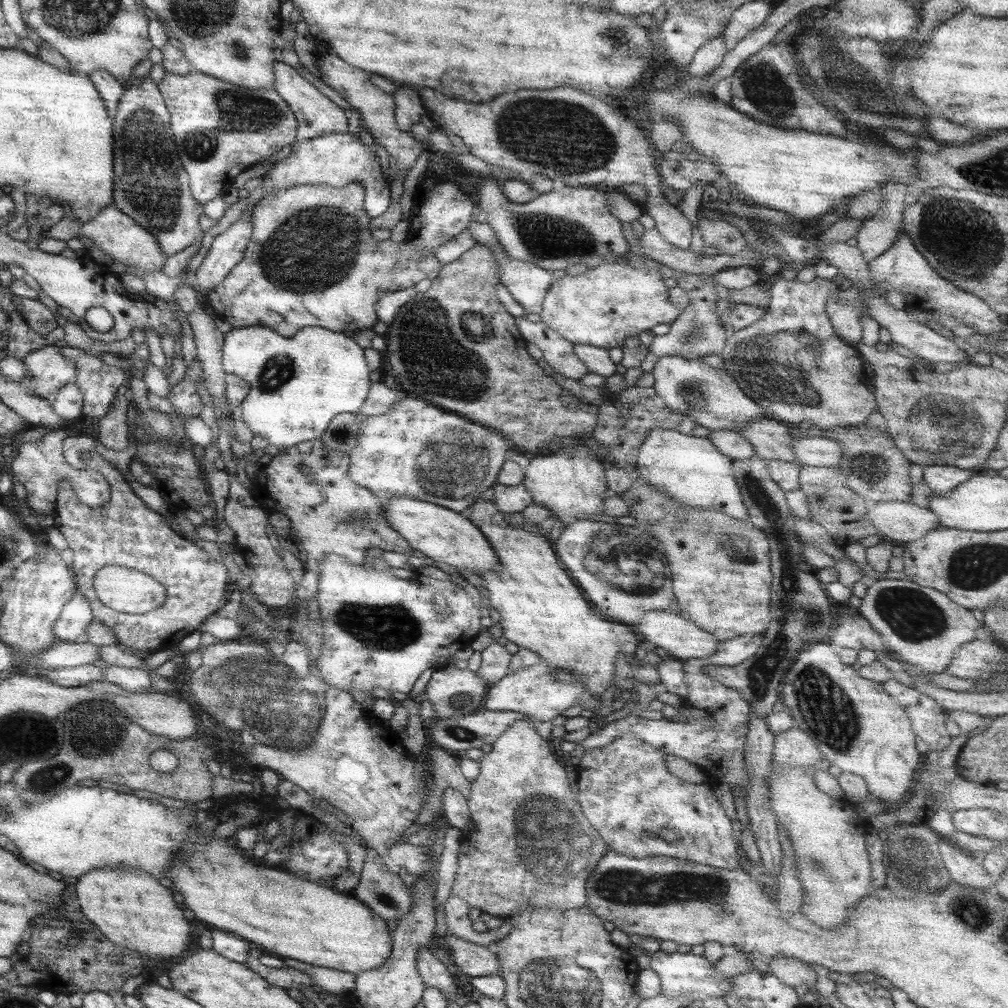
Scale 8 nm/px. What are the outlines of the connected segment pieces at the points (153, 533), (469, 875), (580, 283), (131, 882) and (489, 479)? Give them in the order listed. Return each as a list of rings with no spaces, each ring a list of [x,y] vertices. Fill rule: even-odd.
[[[70,434],[63,440],[65,445],[65,455],[71,461],[71,465],[78,470],[90,472],[97,470],[111,486],[110,498],[100,507],[91,507],[84,504],[74,492],[72,485],[68,481],[60,481],[57,501],[55,504],[54,526],[60,530],[64,536],[68,548],[74,554],[74,561],[71,569],[76,575],[77,589],[90,602],[92,616],[95,620],[106,625],[117,638],[120,646],[134,648],[134,651],[148,651],[158,653],[165,649],[172,649],[180,644],[180,641],[191,632],[198,630],[199,626],[209,617],[226,605],[229,600],[232,583],[227,568],[223,562],[210,558],[209,554],[195,546],[184,536],[180,536],[171,530],[171,526],[165,518],[158,512],[146,507],[146,504],[134,493],[128,485],[120,471],[114,467],[110,461],[104,459],[102,455],[94,450],[94,440],[90,435],[71,436]],[[82,452],[89,452],[90,458],[82,459]],[[103,567],[134,568],[154,578],[164,589],[166,589],[166,600],[155,609],[145,612],[143,615],[133,615],[115,611],[108,608],[96,597],[94,589],[95,574]]]
[[[522,718],[513,722],[492,745],[492,751],[484,753],[479,758],[480,772],[471,782],[471,789],[467,798],[469,815],[473,822],[471,833],[463,836],[458,851],[457,870],[451,887],[451,896],[458,896],[464,902],[468,902],[472,908],[480,908],[486,914],[492,916],[501,916],[510,918],[513,914],[525,910],[525,908],[552,908],[558,910],[572,910],[586,906],[589,899],[586,894],[586,883],[590,872],[598,864],[598,861],[609,851],[604,844],[604,839],[600,833],[589,823],[589,820],[583,815],[580,804],[577,802],[577,794],[572,791],[568,781],[567,771],[561,766],[554,754],[548,747],[548,740],[538,735],[535,729],[535,723],[528,719]]]
[[[602,262],[588,268],[584,274],[566,275],[554,280],[543,300],[543,310],[539,313],[541,322],[555,330],[562,338],[573,344],[587,344],[596,348],[610,349],[622,347],[644,330],[651,330],[656,324],[672,324],[682,310],[669,301],[668,287],[656,269],[644,271],[628,263]]]
[[[101,868],[96,872],[90,872],[78,880],[76,886],[78,904],[80,910],[86,914],[86,918],[110,941],[122,948],[129,948],[148,956],[151,964],[170,958],[182,958],[186,952],[186,946],[190,944],[190,922],[184,918],[182,908],[174,900],[172,892],[164,888],[158,880],[148,876],[146,872],[138,870],[126,870],[126,868]]]
[[[401,398],[384,414],[368,417],[366,421],[361,422],[356,448],[349,452],[348,474],[356,484],[371,490],[382,500],[393,496],[407,496],[443,505],[461,514],[495,485],[497,474],[507,459],[510,448],[506,438],[493,429],[466,418],[462,420],[422,400]]]

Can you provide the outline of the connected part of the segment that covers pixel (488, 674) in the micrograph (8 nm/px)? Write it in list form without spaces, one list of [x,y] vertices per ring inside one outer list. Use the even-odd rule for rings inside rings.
[[[496,641],[482,650],[482,664],[476,674],[491,686],[509,673],[511,655]]]

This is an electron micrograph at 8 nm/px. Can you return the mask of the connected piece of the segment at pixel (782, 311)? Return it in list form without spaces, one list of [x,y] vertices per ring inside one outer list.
[[[777,276],[768,284],[769,301],[764,316],[760,320],[753,322],[751,326],[736,331],[726,341],[726,346],[721,350],[720,354],[725,364],[722,370],[740,385],[746,396],[753,398],[754,402],[764,407],[766,417],[770,419],[776,418],[781,422],[807,422],[813,426],[819,426],[820,429],[834,429],[835,427],[858,427],[866,424],[869,416],[877,411],[875,395],[868,390],[864,383],[866,382],[867,374],[863,358],[859,355],[855,346],[846,343],[843,339],[840,339],[840,336],[836,335],[831,325],[830,317],[826,312],[827,298],[839,288],[833,280],[820,277],[814,277],[814,280],[810,282],[802,282],[797,279],[786,280],[781,276]]]

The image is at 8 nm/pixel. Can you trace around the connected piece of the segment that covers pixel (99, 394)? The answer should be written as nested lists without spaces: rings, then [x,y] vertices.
[[[62,347],[63,357],[75,362],[77,373],[72,381],[83,396],[83,416],[91,416],[98,422],[113,409],[113,399],[117,396],[118,387],[126,383],[130,371],[104,364],[76,347]]]

